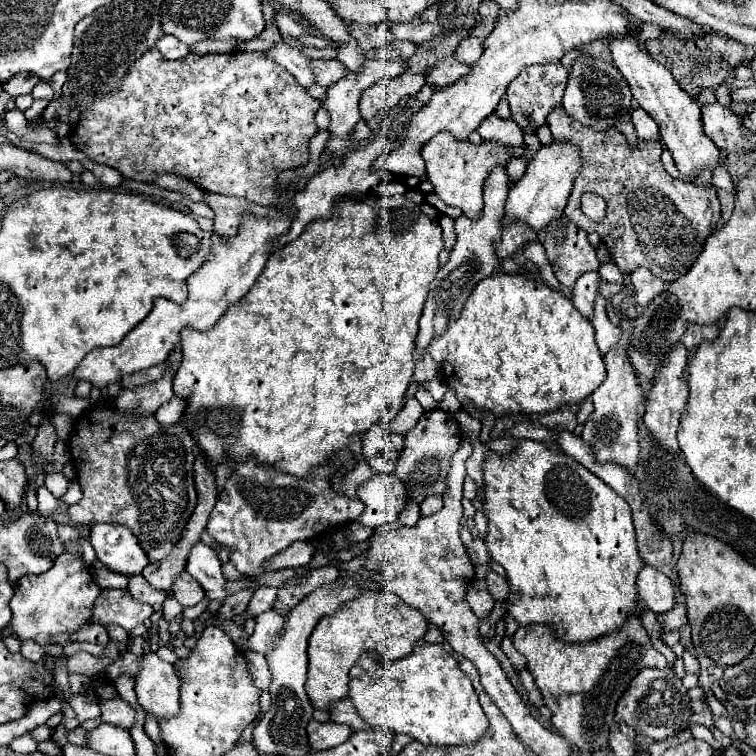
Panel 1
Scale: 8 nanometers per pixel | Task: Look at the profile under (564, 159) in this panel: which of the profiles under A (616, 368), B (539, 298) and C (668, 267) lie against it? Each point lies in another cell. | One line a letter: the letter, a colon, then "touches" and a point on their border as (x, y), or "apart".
A: apart
B: apart
C: touches (575, 174)

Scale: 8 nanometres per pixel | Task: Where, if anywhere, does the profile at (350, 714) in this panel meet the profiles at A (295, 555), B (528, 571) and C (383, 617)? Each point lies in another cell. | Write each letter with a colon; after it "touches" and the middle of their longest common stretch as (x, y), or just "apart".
A: apart
B: apart
C: touches (338, 701)

